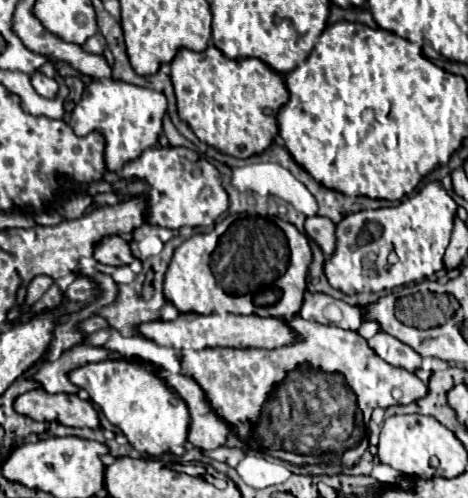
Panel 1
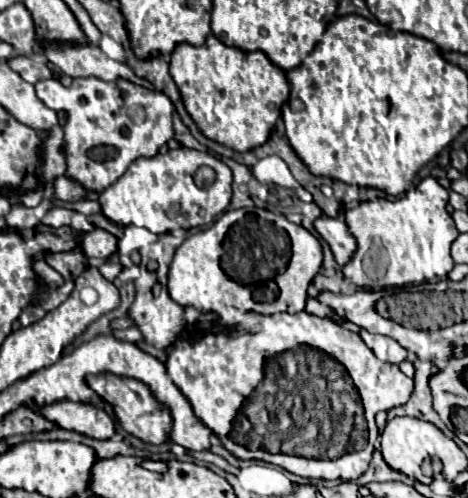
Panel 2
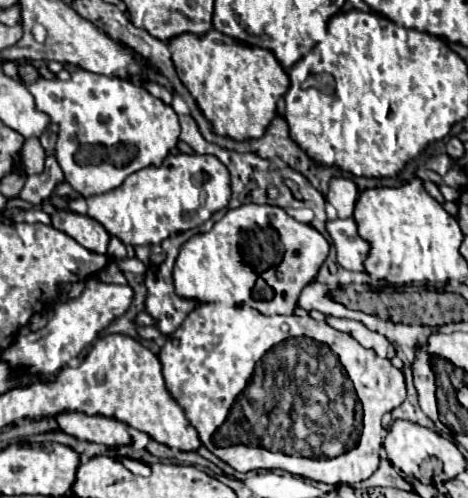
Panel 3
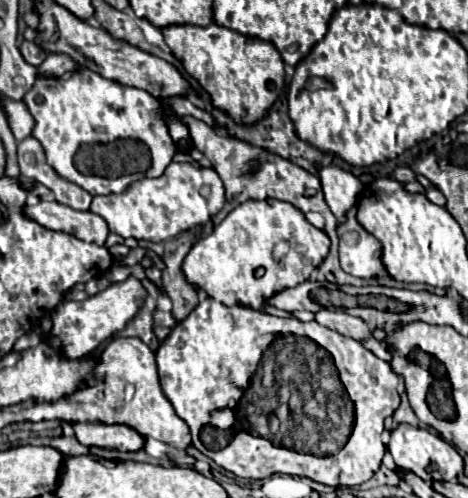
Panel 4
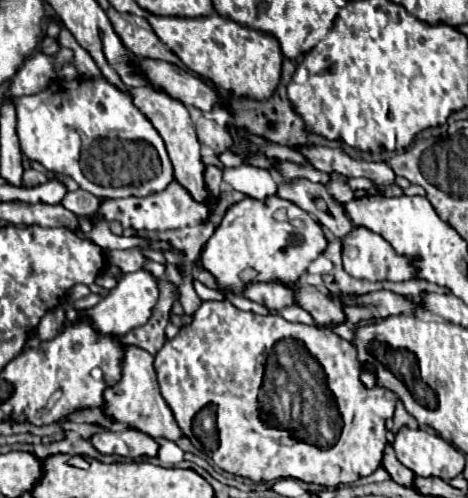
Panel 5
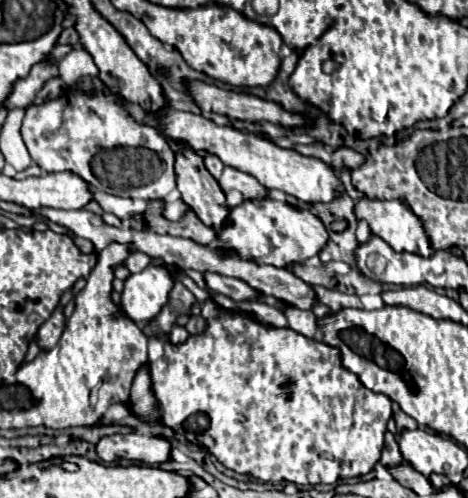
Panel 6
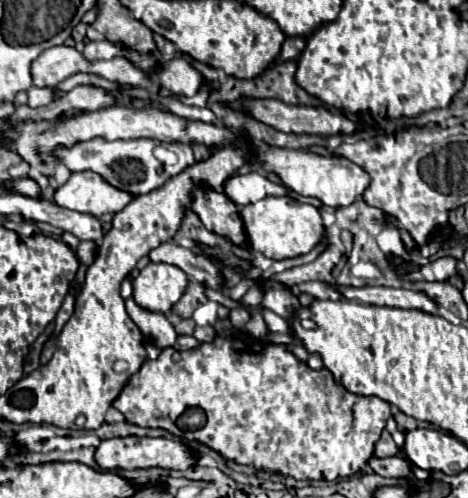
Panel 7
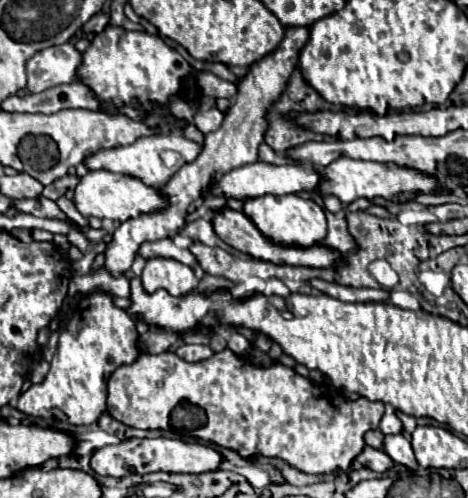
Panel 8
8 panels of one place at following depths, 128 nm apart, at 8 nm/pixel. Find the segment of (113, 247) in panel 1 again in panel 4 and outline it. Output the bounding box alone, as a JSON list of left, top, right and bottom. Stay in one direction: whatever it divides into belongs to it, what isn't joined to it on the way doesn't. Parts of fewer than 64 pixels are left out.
[24,202,108,246]

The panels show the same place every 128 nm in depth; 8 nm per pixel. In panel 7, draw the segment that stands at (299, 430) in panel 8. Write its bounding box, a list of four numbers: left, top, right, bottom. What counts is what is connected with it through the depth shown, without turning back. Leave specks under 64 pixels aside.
[112,330,390,482]

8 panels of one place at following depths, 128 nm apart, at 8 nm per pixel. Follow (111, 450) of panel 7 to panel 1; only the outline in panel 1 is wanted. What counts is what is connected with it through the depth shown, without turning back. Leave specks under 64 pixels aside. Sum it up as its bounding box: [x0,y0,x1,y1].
[16,388,98,428]

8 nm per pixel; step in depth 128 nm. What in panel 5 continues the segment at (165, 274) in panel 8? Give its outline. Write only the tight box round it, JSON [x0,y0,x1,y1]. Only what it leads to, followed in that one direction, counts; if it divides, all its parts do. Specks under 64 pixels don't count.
[62,270,158,338]

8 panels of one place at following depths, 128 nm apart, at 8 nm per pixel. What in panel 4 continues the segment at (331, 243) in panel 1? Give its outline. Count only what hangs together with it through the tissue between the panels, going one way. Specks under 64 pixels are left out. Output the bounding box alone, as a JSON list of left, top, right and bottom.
[336,210,384,278]

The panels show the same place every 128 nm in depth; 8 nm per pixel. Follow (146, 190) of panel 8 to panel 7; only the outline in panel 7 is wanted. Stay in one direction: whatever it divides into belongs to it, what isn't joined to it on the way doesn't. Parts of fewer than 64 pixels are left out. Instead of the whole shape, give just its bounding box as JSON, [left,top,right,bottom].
[50,172,132,218]

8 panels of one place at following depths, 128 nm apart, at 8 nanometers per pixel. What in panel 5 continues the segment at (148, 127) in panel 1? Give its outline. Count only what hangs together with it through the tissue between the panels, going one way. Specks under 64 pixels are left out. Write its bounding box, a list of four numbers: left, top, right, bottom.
[16,76,174,198]

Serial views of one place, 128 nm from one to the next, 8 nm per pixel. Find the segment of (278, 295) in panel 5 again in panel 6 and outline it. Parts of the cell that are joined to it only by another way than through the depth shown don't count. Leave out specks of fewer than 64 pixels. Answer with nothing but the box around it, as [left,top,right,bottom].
[204,272,262,302]

